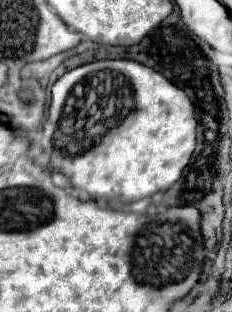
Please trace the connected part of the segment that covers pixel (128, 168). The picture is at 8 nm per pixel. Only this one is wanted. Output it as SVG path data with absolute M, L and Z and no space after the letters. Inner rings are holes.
M90 62L66 72L52 86L52 102L38 142L50 156L50 166L70 176L76 188L86 190L94 200L106 196L120 198L128 204L156 192L164 192L174 184L174 180L178 180L178 176L182 176L196 146L196 110L184 90L140 62Z

